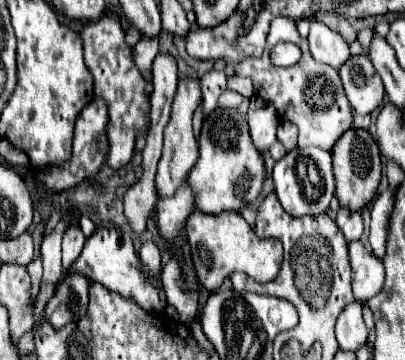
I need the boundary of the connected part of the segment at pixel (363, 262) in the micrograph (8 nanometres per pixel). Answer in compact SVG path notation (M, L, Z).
M355 241L349 245L349 261L351 261L351 273L353 273L351 275L353 295L363 303L381 291L381 285L385 279L383 261L373 253L369 253L361 241Z

